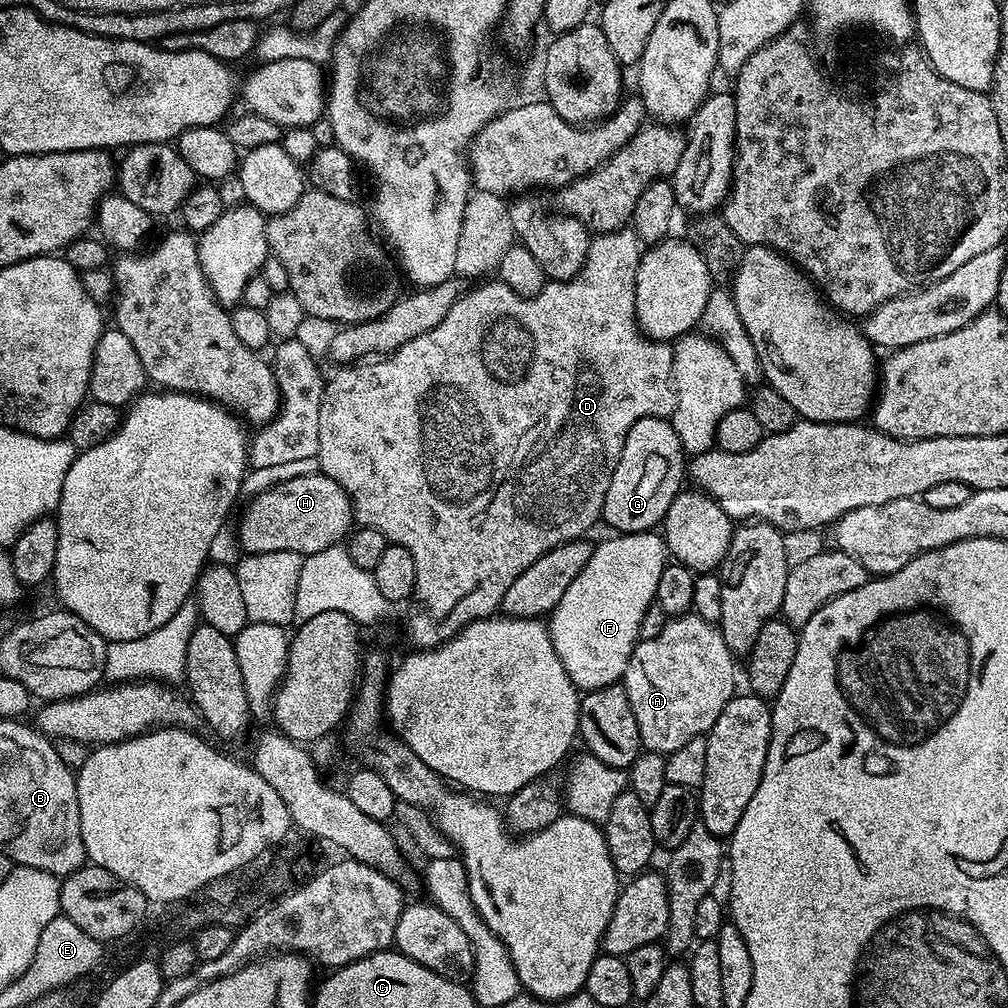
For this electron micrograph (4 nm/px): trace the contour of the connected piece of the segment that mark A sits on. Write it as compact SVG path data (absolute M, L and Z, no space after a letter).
M695 614L671 617L668 624L662 626L662 634L640 640L630 654L622 683L638 722L641 745L647 751L667 754L678 750L678 746L686 746L690 738L707 734L714 722L718 722L718 714L722 714L724 707L737 695L736 660L737 657L726 646L726 638L722 638L719 627Z

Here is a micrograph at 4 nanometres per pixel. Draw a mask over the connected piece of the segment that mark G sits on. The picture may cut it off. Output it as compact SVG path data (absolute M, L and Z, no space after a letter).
M651 416L634 422L634 426L630 426L626 434L626 442L622 446L618 466L614 466L614 474L610 478L610 490L606 490L603 523L608 523L612 530L620 534L653 531L663 521L666 510L670 510L670 502L674 502L674 498L682 491L683 484L680 483L683 480L686 480L686 453L671 419Z

